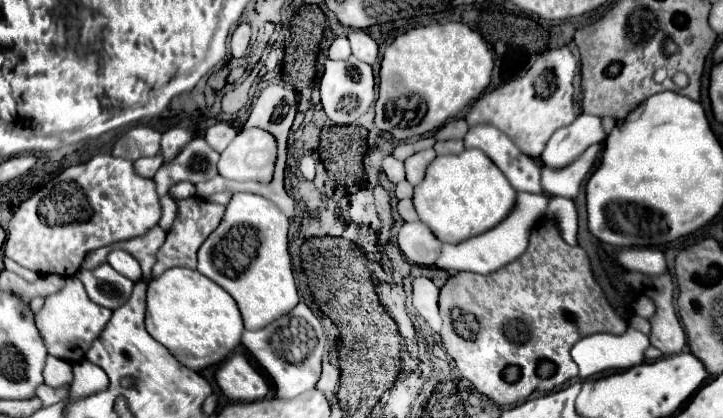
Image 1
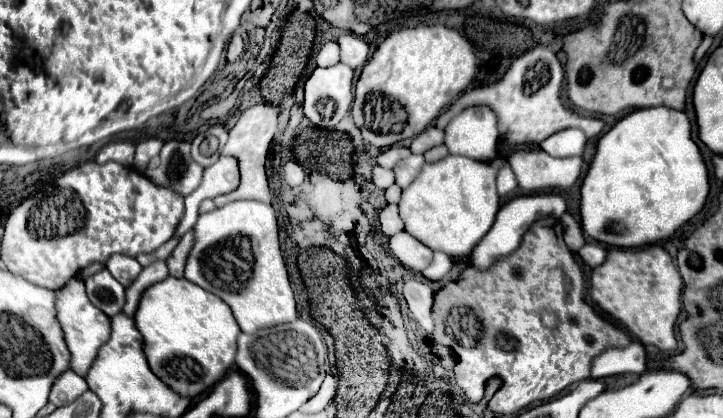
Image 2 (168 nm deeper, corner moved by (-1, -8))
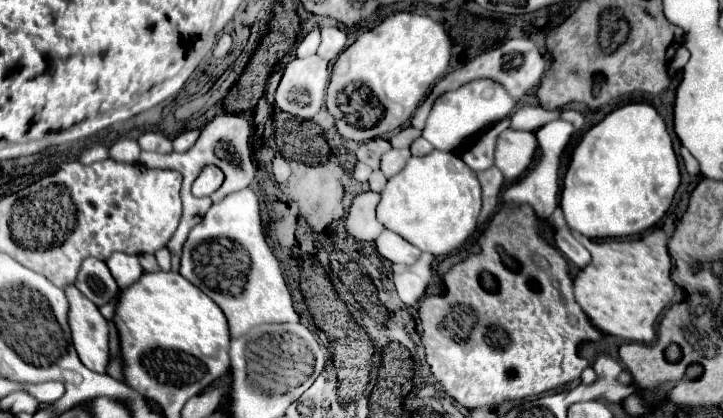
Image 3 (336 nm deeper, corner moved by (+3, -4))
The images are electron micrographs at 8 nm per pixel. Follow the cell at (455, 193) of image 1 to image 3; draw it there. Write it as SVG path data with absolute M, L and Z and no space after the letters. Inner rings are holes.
M434 150L422 158L412 156L404 170L388 180L376 214L388 230L404 236L422 252L448 256L474 234L480 210L482 188L476 172L460 156Z

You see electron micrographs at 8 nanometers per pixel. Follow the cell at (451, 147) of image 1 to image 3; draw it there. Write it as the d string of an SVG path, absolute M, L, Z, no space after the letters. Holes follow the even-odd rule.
M418 138L418 140L410 146L410 150L412 150L412 156L426 156L426 154L430 154L434 148L432 148L432 144L428 144L428 140Z

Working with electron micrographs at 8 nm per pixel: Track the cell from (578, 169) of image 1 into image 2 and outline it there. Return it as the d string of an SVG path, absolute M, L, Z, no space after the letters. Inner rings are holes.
M524 148L524 152L512 152L508 164L522 190L544 192L572 186L580 176L582 158L552 158L542 148Z

